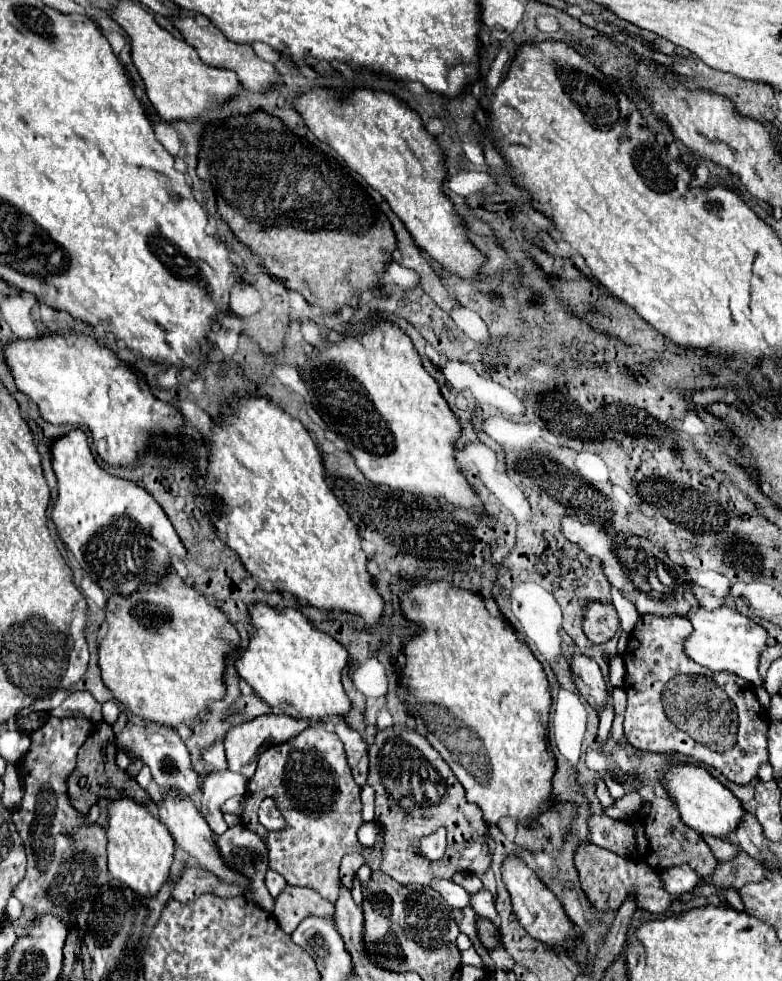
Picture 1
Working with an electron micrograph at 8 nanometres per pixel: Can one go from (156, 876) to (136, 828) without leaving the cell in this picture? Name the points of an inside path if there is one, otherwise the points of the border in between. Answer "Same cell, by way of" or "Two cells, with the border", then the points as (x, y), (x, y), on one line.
Same cell, by way of (141, 850)

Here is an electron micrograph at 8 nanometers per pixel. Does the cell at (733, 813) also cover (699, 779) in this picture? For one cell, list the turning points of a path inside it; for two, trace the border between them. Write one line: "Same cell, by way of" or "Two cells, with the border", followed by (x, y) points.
Same cell, by way of (732, 810)

